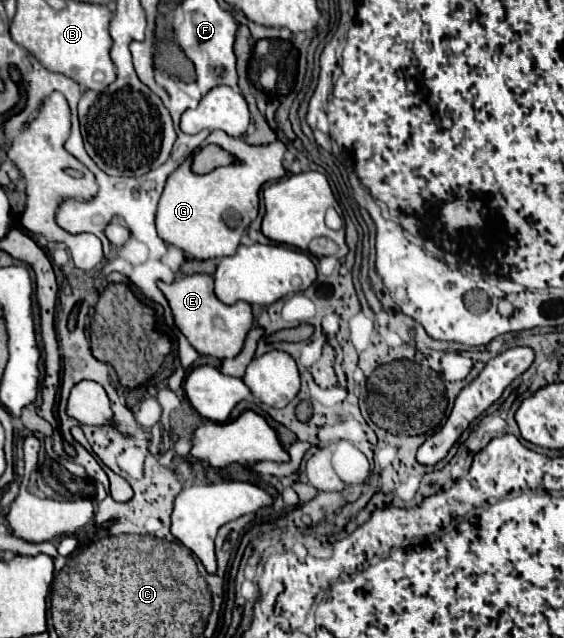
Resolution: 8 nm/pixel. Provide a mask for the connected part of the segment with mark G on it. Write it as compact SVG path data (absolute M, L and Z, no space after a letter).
M217 130L213 132L212 139L210 133L201 145L204 147L209 144L227 150L233 156L233 162L229 166L219 166L207 174L195 174L191 172L193 160L187 158L167 178L165 190L157 206L157 232L163 238L163 242L185 250L197 260L233 256L239 248L243 228L229 228L223 222L221 212L233 208L241 214L243 224L249 226L259 210L259 188L263 186L263 182L285 176L285 144L281 140L275 140L273 144L265 146L251 146L240 137L234 138L222 130Z

